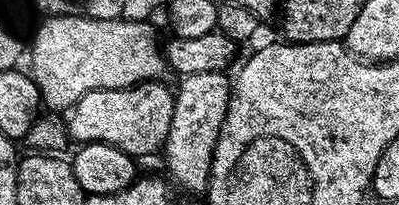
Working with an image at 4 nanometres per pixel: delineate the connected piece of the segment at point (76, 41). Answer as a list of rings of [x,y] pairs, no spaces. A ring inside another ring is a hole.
[[[48,16],[40,24],[40,29],[36,32],[36,37],[32,40],[32,68],[30,75],[35,80],[40,99],[45,109],[53,112],[63,113],[71,109],[73,104],[79,102],[93,88],[133,88],[136,84],[143,84],[146,80],[160,80],[163,72],[166,72],[166,56],[162,51],[162,44],[156,41],[156,32],[151,28],[151,23],[142,20],[99,20],[89,16]]]

